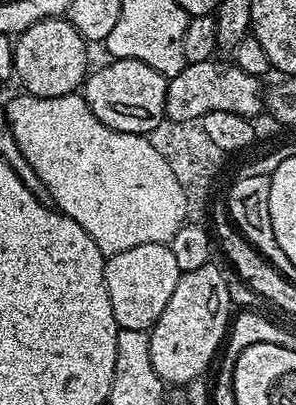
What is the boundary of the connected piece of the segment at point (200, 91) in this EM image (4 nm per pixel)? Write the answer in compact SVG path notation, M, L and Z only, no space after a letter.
M220 60L193 64L188 62L177 76L167 79L165 118L168 122L203 119L209 112L237 112L237 116L254 119L265 110L265 86L260 79L241 72L234 64Z

